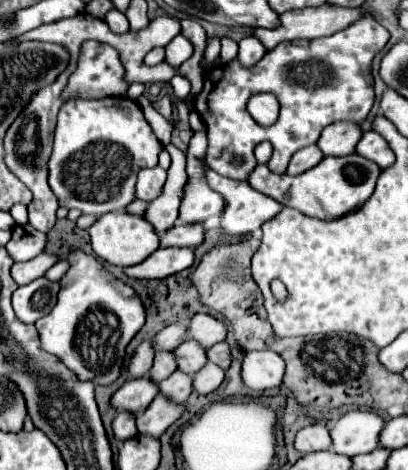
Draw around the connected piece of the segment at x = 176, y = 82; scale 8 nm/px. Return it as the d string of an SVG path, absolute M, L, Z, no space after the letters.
M175 76L175 78L171 78L169 80L171 82L171 86L173 86L173 96L175 98L181 98L181 100L187 100L187 96L189 96L189 82L185 80L185 78L179 78L179 76Z

